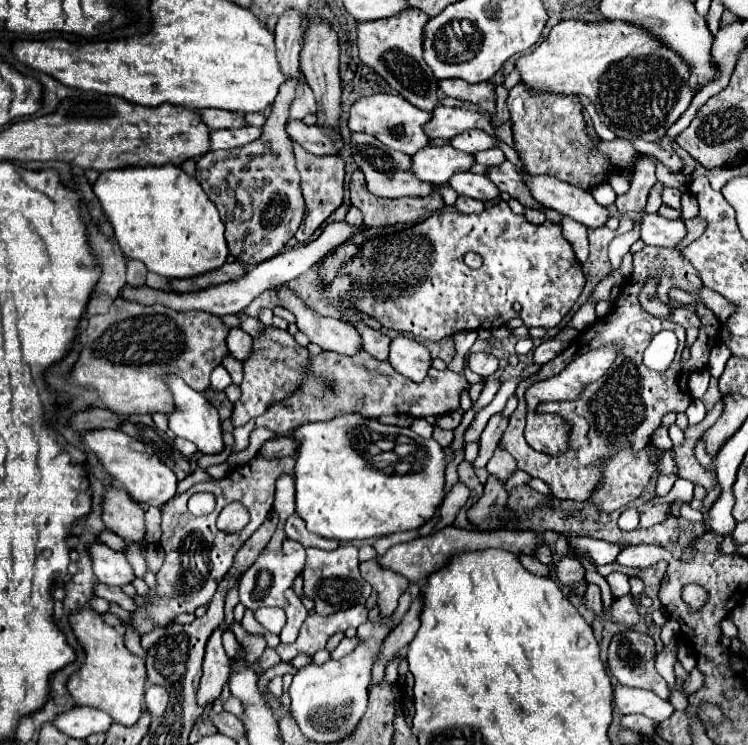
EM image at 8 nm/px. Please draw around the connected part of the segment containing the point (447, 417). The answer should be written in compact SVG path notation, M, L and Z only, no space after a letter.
M448 412L448 414L444 414L444 416L438 416L434 426L444 428L444 430L454 430L454 428L460 424L460 420L462 420L462 414L460 414L460 412Z

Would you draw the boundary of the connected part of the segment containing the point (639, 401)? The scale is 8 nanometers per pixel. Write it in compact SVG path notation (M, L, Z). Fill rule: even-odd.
M644 246L640 252L634 254L634 264L632 264L632 274L630 278L620 286L620 294L610 308L610 312L604 318L598 318L590 328L586 328L580 336L580 344L588 348L596 348L606 342L616 342L620 346L620 356L612 364L612 368L606 372L606 380L590 382L584 386L580 392L580 398L570 400L570 402L542 402L538 406L538 412L550 412L558 414L564 418L564 422L570 426L568 432L568 450L558 456L548 456L542 452L530 450L530 446L524 446L524 422L526 422L526 400L524 392L528 390L528 382L532 378L524 380L518 390L518 408L512 412L508 428L500 440L500 446L508 450L514 460L518 462L518 470L528 472L530 476L536 476L550 484L552 492L560 500L574 500L574 502L584 502L590 498L592 490L604 480L604 462L616 454L616 450L632 450L640 452L644 446L650 444L650 436L654 430L660 426L664 414L668 412L684 412L688 404L692 402L690 392L688 392L688 376L696 370L704 370L708 366L708 356L712 346L718 342L718 330L722 328L720 320L714 316L712 310L708 310L701 302L693 302L696 305L696 312L702 320L700 334L696 342L690 346L690 358L682 360L682 350L686 346L684 338L684 328L678 324L672 324L668 320L658 320L652 314L644 312L644 308L638 302L638 294L648 278L656 278L656 286L659 298L665 304L676 307L683 306L678 301L669 297L669 291L672 288L694 292L701 288L702 282L692 270L692 264L682 258L682 252L672 250L672 248L656 248L656 246ZM669 273L675 273L670 276ZM660 330L674 330L678 336L678 350L672 366L666 372L650 372L642 364L642 352L650 344L650 340L660 332Z

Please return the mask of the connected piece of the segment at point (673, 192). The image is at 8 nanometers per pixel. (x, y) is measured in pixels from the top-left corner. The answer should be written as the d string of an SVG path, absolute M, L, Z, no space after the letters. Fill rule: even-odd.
M666 188L664 190L664 204L674 208L674 210L682 210L682 204L680 204L680 198L682 198L682 192L676 190L676 188Z

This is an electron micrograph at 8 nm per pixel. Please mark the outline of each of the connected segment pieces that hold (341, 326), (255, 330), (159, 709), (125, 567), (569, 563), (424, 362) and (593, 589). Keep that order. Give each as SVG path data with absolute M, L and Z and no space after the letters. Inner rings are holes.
M278 290L278 298L286 310L296 316L296 324L300 332L304 332L312 344L318 344L324 350L332 350L338 354L358 354L362 350L360 334L354 326L342 320L324 318L306 308L306 304L292 290Z
M239 313L240 328L251 335L253 338L257 337L258 334L264 329L264 325L258 318L253 318L246 313Z
M150 686L146 690L146 710L152 714L152 718L158 718L164 714L169 702L169 695L162 686Z
M102 542L92 544L88 548L88 552L92 556L94 574L98 576L100 582L122 588L126 584L132 584L132 580L136 578L132 572L132 566L128 564L128 560L122 552L114 552L112 548L108 548Z
M562 556L560 562L556 564L556 574L560 578L560 582L568 588L574 588L574 584L584 578L584 570L580 566L580 562L576 558L570 558L570 556Z
M398 336L390 344L388 362L402 376L414 382L422 382L428 374L428 368L432 366L432 356L420 342L406 336Z
M588 584L586 588L586 606L592 608L596 614L602 614L602 600L600 600L600 588L596 584Z

